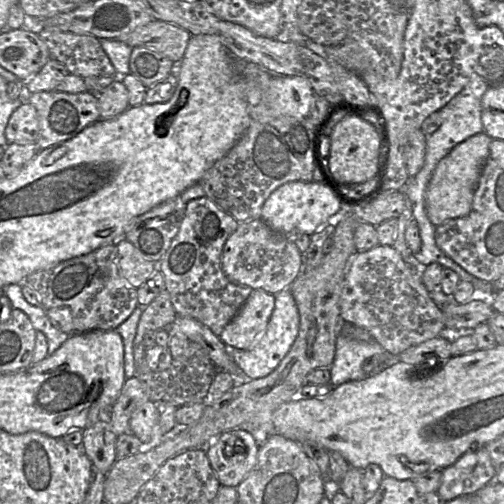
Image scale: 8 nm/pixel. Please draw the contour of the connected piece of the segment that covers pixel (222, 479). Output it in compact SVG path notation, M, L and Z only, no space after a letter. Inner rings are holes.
M234 429L220 434L204 450L220 485L237 488L255 466L259 447L260 443L255 435L246 430ZM238 437L244 441L247 447L243 460L235 457L228 458L223 452L225 444L230 442L228 440Z

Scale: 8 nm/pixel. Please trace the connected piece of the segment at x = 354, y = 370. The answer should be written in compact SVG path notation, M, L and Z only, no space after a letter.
M339 334L336 340L335 357L330 366L330 383L336 387L348 381L363 380L392 366L393 359L376 367L372 373L365 373L362 365L365 360L386 351L379 343L349 339Z

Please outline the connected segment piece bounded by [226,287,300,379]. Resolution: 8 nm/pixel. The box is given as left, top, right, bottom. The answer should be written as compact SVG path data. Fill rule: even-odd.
M285 287L274 296L274 310L266 330L261 334L256 343L247 350L226 346L227 353L243 372L245 379L263 378L274 371L281 360L286 356L298 336L300 315L290 287Z

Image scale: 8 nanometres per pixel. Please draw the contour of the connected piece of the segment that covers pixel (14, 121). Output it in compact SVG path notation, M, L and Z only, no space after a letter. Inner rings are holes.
M25 102L10 116L5 128L5 137L9 144L36 143L39 135L39 119L35 107Z

